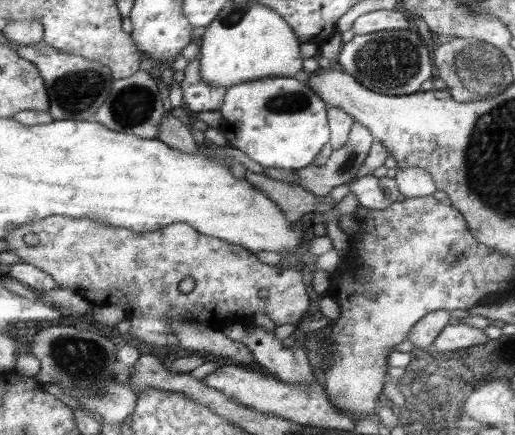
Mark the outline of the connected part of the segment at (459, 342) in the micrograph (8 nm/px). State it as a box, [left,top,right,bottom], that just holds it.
[433,323,487,353]

